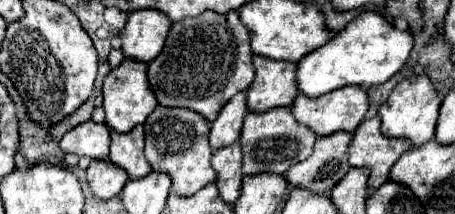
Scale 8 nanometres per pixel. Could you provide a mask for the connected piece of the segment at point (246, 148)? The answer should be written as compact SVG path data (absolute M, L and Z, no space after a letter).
M275 108L271 112L249 112L239 140L243 146L243 174L285 174L293 164L303 162L313 154L317 134L311 128L299 124L289 108Z

